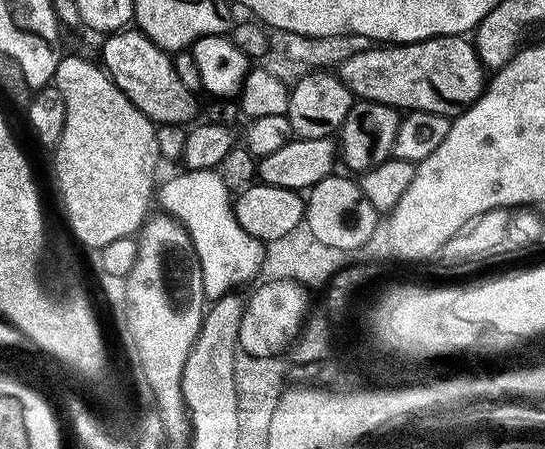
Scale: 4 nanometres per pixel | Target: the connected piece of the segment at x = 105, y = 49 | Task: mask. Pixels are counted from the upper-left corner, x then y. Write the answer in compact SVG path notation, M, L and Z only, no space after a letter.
M127 27L105 38L102 45L101 64L110 78L124 91L124 95L140 112L158 125L181 125L193 122L200 113L194 102L195 94L181 83L171 54L148 39L137 27Z

